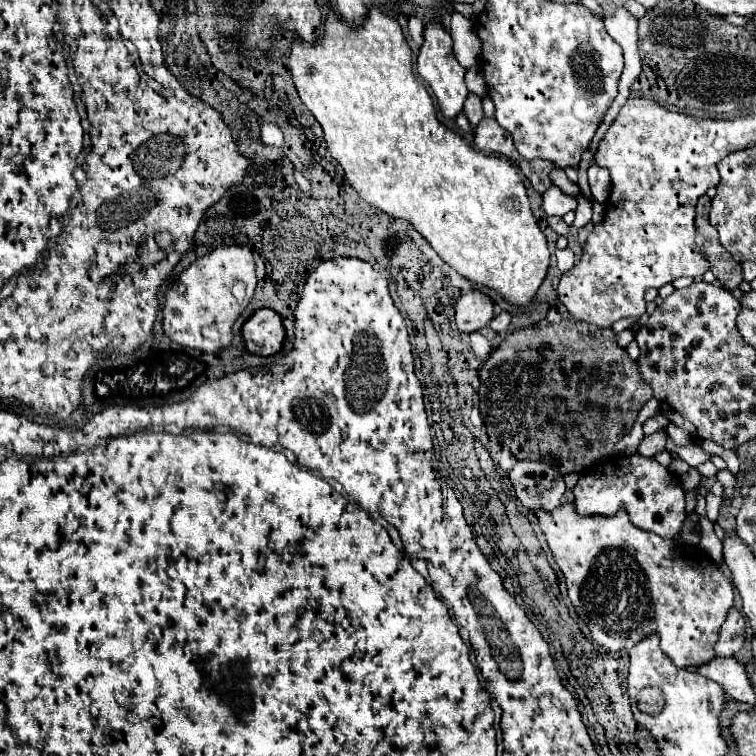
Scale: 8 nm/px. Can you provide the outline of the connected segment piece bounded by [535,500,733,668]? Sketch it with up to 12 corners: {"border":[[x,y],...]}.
{"border":[[539,508],[569,600],[607,652],[651,632],[715,658],[733,584],[619,508]]}

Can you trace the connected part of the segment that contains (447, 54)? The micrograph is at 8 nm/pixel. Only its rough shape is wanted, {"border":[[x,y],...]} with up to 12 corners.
{"border":[[425,26],[417,72],[443,116],[463,110],[469,90],[451,32]]}

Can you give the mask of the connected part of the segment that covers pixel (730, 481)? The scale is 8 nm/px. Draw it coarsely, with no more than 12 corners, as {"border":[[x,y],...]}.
{"border":[[729,470],[717,472],[717,480],[725,486],[725,496],[733,496],[735,476]]}

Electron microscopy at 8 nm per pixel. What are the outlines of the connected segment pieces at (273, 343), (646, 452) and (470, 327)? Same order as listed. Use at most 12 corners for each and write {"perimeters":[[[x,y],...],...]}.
{"perimeters":[[[271,308],[255,310],[243,326],[251,354],[281,352],[285,328]],[[657,430],[639,444],[639,454],[655,456],[667,444],[667,432]],[[467,292],[455,304],[461,332],[477,332],[495,316],[493,300]]]}

